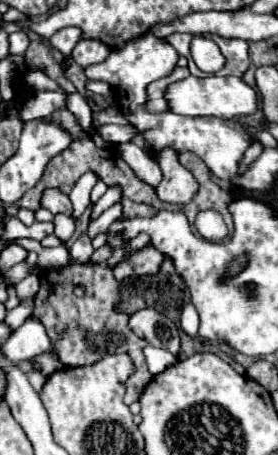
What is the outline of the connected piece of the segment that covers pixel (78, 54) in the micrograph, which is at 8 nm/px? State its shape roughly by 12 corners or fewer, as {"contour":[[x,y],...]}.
{"contour":[[79,41],[73,60],[82,68],[103,62],[109,47],[97,41]]}

